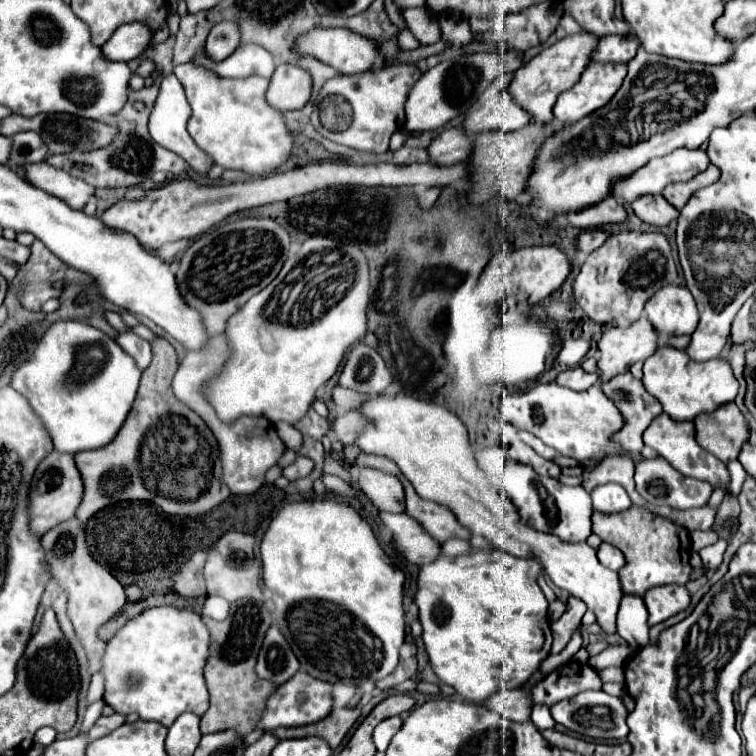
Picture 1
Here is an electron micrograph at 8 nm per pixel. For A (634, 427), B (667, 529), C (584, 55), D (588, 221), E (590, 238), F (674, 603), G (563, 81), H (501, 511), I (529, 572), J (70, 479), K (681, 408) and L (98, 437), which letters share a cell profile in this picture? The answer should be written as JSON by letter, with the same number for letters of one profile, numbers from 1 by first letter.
{"A":1,"B":2,"C":3,"D":4,"E":5,"F":6,"G":3,"H":7,"I":8,"J":9,"K":10,"L":11}

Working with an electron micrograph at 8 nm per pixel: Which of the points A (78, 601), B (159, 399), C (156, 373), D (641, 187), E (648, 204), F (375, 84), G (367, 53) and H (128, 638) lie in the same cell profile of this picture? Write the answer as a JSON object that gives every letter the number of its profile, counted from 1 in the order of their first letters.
{"A":1,"B":2,"C":2,"D":3,"E":4,"F":5,"G":6,"H":7}

